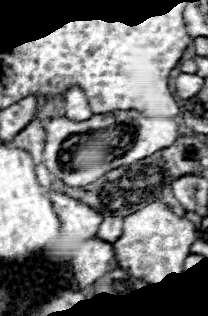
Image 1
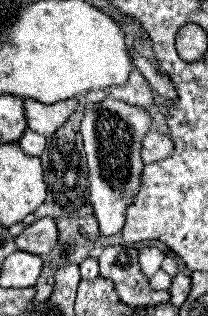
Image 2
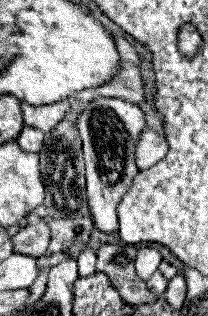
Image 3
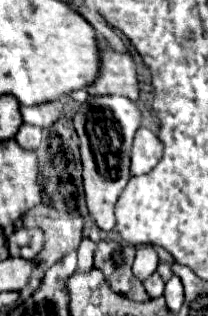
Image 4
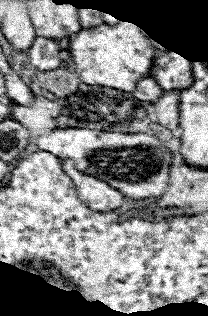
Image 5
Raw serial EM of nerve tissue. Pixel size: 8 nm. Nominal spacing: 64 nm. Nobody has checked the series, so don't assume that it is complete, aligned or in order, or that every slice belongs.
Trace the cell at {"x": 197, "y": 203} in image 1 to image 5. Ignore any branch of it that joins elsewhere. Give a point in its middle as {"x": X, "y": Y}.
{"x": 44, "y": 55}

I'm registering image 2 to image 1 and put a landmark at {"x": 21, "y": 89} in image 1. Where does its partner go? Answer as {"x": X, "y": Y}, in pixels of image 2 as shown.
{"x": 192, "y": 96}

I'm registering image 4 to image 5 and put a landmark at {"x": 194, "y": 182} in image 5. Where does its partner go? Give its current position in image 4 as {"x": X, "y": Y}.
{"x": 103, "y": 65}

